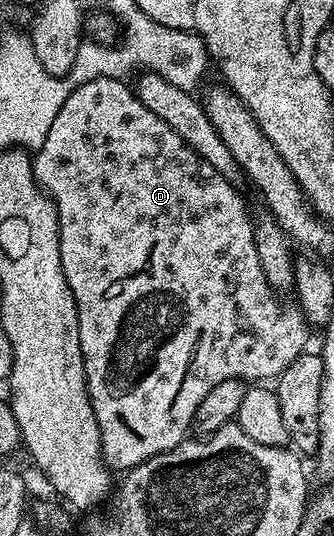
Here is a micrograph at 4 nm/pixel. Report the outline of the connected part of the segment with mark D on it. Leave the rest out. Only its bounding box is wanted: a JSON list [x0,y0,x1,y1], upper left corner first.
[32,76,312,470]

